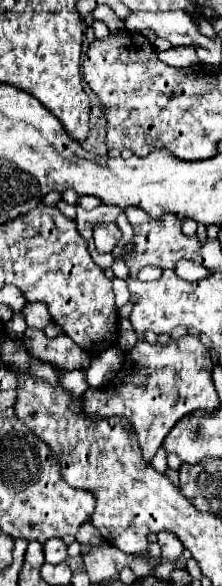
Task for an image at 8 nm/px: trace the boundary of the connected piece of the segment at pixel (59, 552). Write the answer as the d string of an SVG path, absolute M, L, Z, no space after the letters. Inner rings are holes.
M48 539L44 543L44 557L48 563L62 563L66 561L68 553L66 553L66 543L62 539Z

